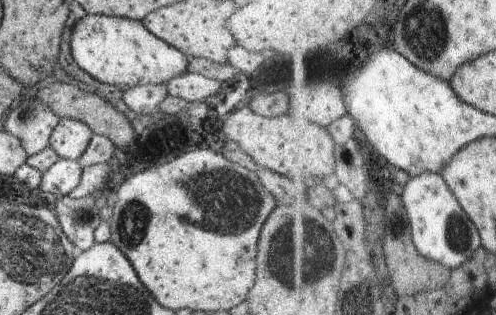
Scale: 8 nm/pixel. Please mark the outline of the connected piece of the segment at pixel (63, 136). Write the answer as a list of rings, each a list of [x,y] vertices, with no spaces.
[[[69,117],[60,118],[51,134],[49,146],[60,158],[75,161],[81,157],[93,134],[89,126],[82,121]]]

